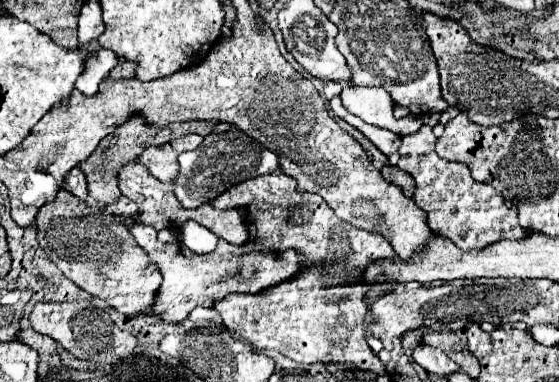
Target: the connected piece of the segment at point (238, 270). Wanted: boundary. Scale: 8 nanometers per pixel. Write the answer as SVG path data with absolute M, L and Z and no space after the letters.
M133 223L129 227L129 233L135 237L137 245L147 251L149 263L155 265L163 277L149 313L173 325L185 321L195 307L213 307L229 293L259 293L271 285L277 285L279 281L285 281L287 277L293 277L301 267L307 265L305 257L299 257L297 253L285 253L281 259L275 259L273 255L261 255L259 249L247 253L223 239L219 239L213 253L197 255L189 249L183 249L179 241L161 243L157 239L157 231L143 223Z

